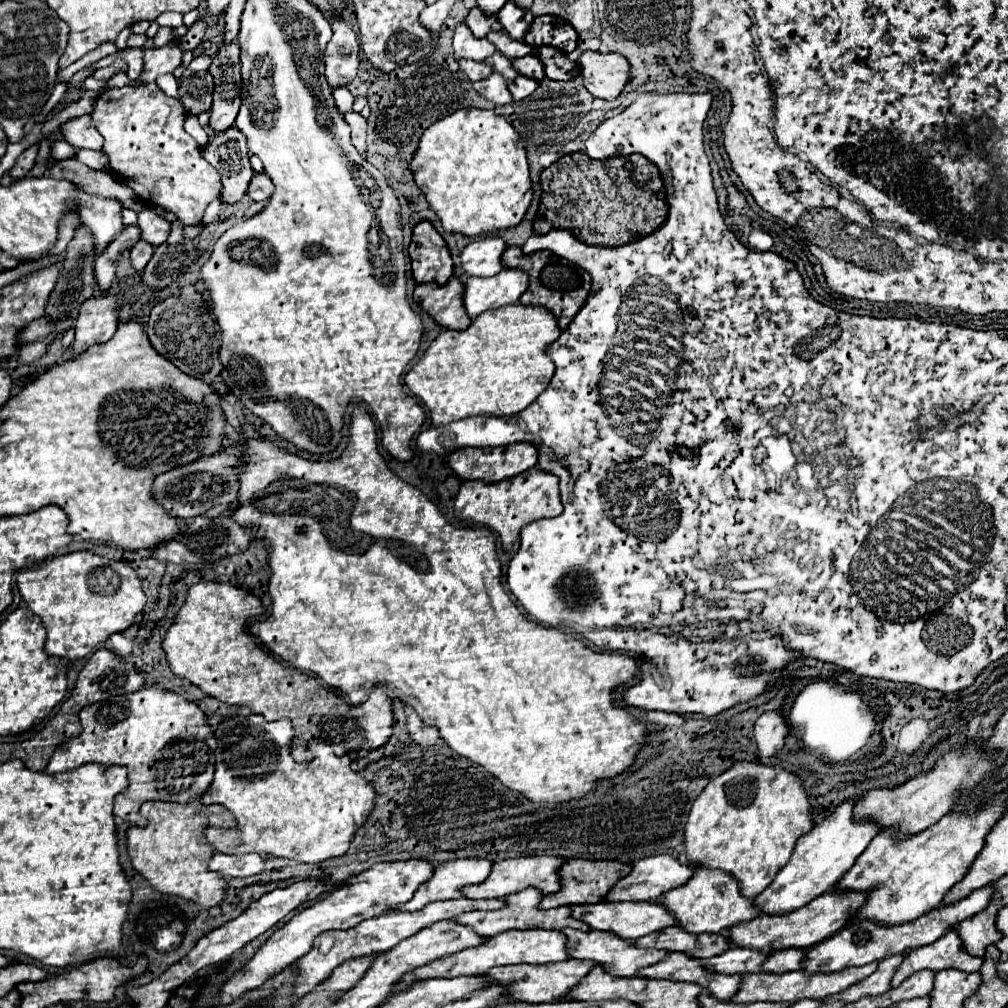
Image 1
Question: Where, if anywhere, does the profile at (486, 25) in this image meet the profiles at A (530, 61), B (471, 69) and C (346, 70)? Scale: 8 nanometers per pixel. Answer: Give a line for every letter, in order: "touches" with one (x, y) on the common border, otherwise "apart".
A: apart
B: apart
C: apart

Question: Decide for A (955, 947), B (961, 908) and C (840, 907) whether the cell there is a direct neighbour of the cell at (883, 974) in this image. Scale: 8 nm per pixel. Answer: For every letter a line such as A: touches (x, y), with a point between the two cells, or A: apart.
A: touches (894, 973)
B: touches (889, 956)
C: apart

